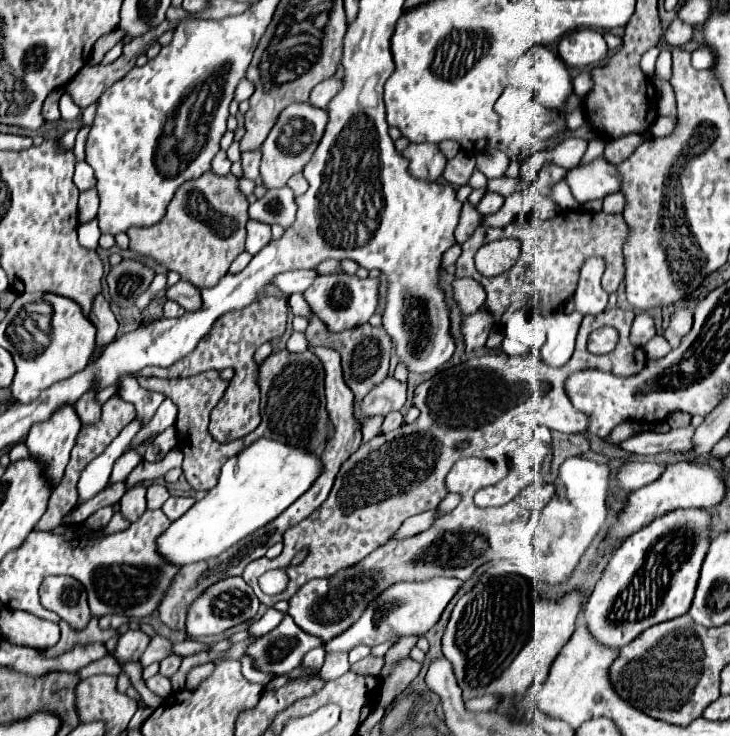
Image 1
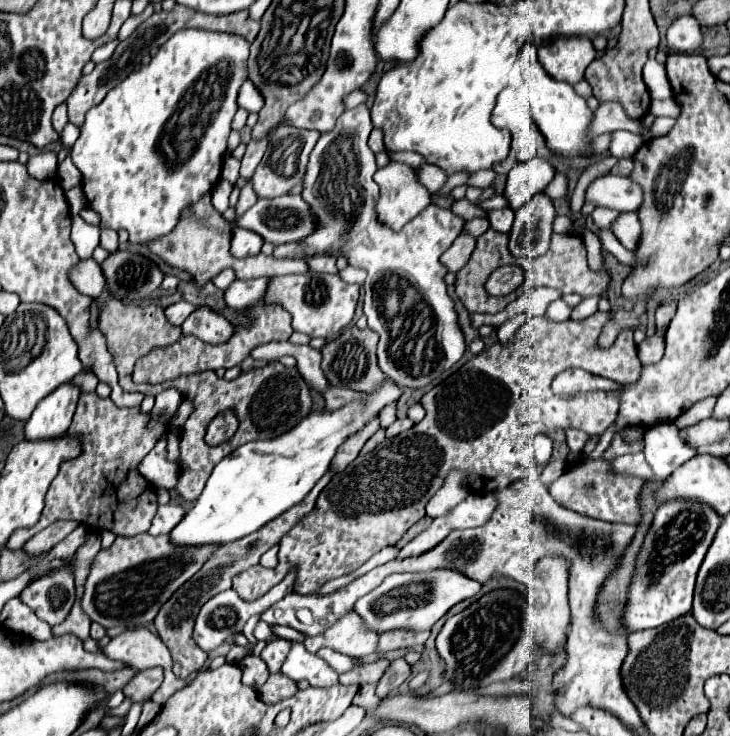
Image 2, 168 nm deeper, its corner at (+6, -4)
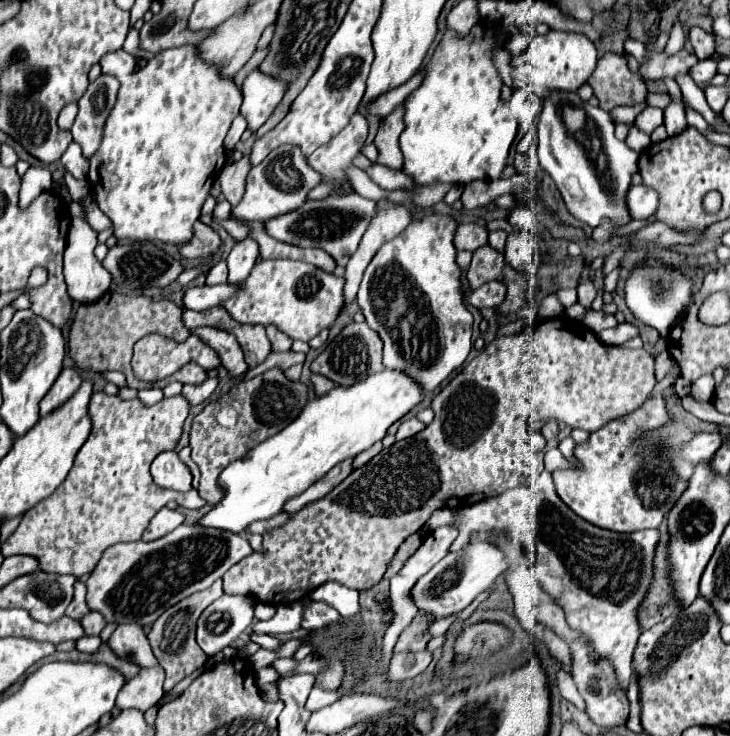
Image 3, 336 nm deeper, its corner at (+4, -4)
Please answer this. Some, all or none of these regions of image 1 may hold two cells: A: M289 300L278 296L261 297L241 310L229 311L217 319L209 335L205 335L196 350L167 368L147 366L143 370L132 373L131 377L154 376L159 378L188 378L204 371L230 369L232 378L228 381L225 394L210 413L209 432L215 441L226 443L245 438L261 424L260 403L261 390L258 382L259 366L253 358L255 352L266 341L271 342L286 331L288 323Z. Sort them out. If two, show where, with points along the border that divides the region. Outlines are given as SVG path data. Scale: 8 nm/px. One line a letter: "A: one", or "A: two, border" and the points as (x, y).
A: one

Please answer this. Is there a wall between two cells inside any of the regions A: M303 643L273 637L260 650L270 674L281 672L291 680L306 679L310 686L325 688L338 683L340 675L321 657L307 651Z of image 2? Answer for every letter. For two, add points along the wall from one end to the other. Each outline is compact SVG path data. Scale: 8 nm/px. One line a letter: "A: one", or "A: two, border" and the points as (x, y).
A: two, border (292, 642), (281, 663), (280, 671)

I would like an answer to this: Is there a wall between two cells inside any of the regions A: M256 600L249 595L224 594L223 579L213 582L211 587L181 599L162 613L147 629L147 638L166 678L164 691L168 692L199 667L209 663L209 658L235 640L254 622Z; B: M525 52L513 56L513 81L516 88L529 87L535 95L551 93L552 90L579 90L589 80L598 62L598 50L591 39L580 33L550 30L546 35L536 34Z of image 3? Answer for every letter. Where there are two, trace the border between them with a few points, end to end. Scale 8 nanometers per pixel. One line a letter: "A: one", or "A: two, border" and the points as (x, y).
A: two, border (223, 595), (216, 598), (198, 616), (195, 623), (196, 643), (208, 658)
B: one

